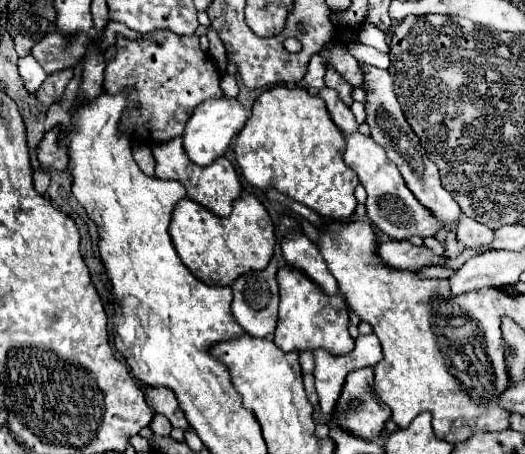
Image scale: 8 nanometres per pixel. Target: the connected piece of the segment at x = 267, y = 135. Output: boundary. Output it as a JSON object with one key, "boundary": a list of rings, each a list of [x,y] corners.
{"boundary":[[[272,87],[272,89],[264,91],[264,93],[254,101],[254,105],[252,105],[252,115],[250,115],[250,119],[246,121],[244,129],[236,135],[236,141],[234,141],[236,161],[238,161],[240,169],[242,169],[244,179],[246,179],[250,185],[260,187],[262,191],[266,191],[266,187],[272,185],[272,187],[276,187],[280,193],[286,193],[286,195],[292,197],[294,201],[300,201],[300,203],[304,203],[306,207],[314,209],[318,215],[322,215],[322,217],[326,217],[326,219],[334,219],[334,221],[346,221],[346,219],[350,219],[350,215],[352,215],[354,209],[356,209],[354,189],[356,189],[356,185],[358,185],[358,175],[344,163],[344,159],[342,159],[344,147],[346,147],[346,139],[344,139],[342,131],[340,131],[340,129],[334,125],[334,121],[330,119],[330,113],[328,113],[328,109],[326,109],[326,103],[324,103],[318,95],[310,95],[310,91],[300,89],[300,87],[292,87],[292,89],[290,89],[290,87]]]}

